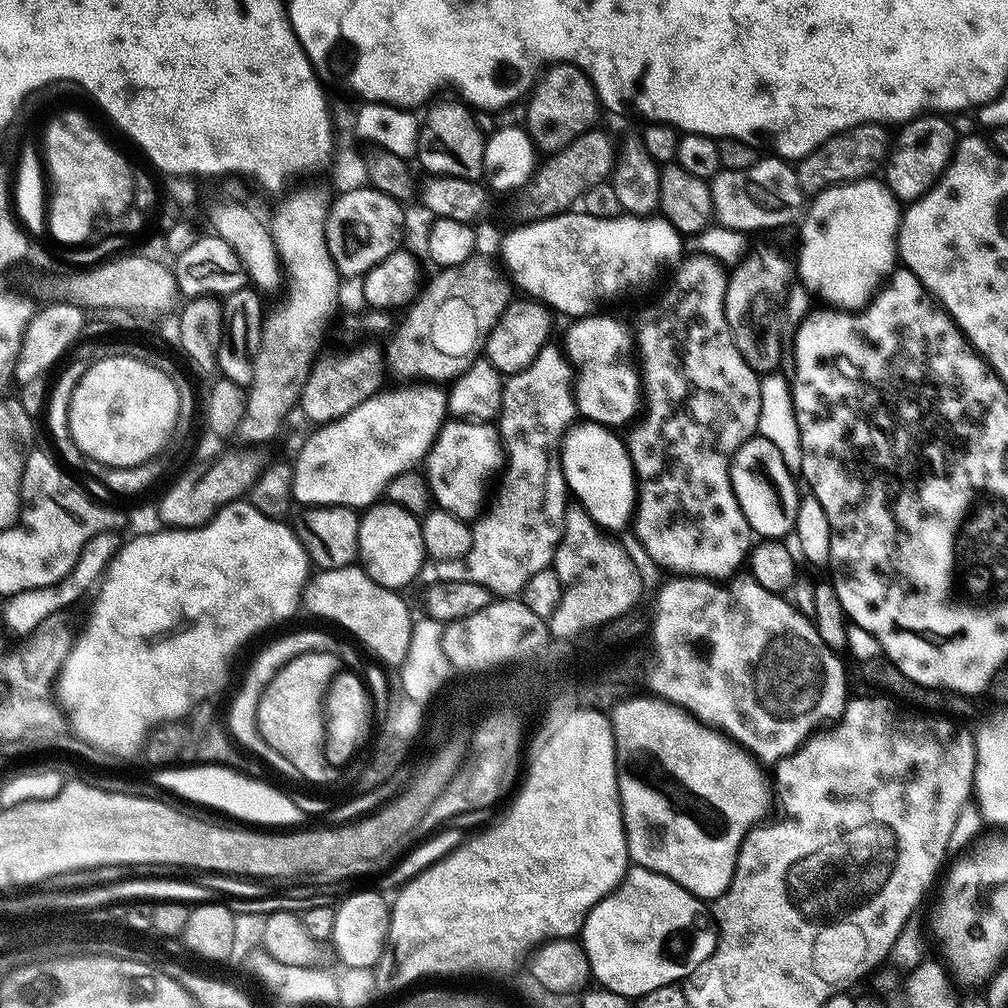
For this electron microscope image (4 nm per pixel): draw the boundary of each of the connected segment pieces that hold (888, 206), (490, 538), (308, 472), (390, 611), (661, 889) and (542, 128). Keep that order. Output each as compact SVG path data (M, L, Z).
M869 178L867 180L852 180L848 184L836 184L824 192L815 193L816 200L807 205L806 211L802 217L800 228L800 264L798 260L798 280L805 284L816 296L821 296L825 300L825 305L831 306L836 310L859 310L872 299L874 293L881 287L882 281L897 267L898 257L896 248L896 234L899 230L900 218L902 213L901 205L898 203L892 191L889 190L887 183L879 179Z
M548 342L541 349L540 353L534 358L532 364L526 366L521 372L509 375L504 381L504 393L502 394L502 402L500 403L500 414L498 417L498 431L500 434L500 442L506 453L506 463L503 465L504 477L500 480L500 489L496 492L496 497L491 497L490 503L481 511L472 524L472 541L476 543L476 548L470 546L472 556L464 555L463 560L442 560L435 565L436 572L441 581L446 580L469 580L470 582L478 582L478 586L486 586L486 590L490 590L495 597L498 598L516 598L521 595L526 586L526 582L530 582L530 578L534 578L534 574L538 574L538 570L546 570L553 567L556 559L556 547L560 544L560 539L564 533L564 515L570 507L570 493L568 483L564 477L564 471L560 465L560 445L564 442L564 436L573 424L577 423L578 413L576 410L576 393L574 391L574 365L568 359L563 347L555 348L554 343Z
M433 383L400 386L394 392L381 390L366 398L362 406L354 406L350 414L329 424L319 425L308 436L292 464L292 498L297 505L341 504L357 510L367 509L384 496L384 488L398 474L415 469L428 455L440 427L449 415L445 389Z
M353 566L351 568L325 568L317 571L304 587L302 597L303 607L309 608L316 616L324 620L333 620L340 628L345 628L352 636L357 636L374 655L388 664L400 666L407 658L410 649L410 640L414 616L408 613L408 604L403 600L399 591L383 588L370 579L363 567Z
M635 866L629 867L625 872L623 880L610 895L603 896L598 903L592 907L587 918L584 919L584 926L582 929L582 943L586 950L586 958L588 959L588 967L590 969L590 976L599 987L608 988L614 994L620 994L629 998L639 998L650 994L654 990L658 990L667 984L676 984L688 979L690 973L698 970L698 966L702 966L702 962L706 962L706 958L710 958L710 954L716 948L716 925L710 915L709 909L706 907L705 901L700 900L697 896L692 896L682 886L678 886L678 882L674 882L670 878L666 878L657 872L651 872L645 868L638 868Z
M567 62L553 63L550 68L540 89L528 104L526 123L527 133L544 154L555 154L582 134L593 131L597 127L596 119L602 113L600 96L587 72Z

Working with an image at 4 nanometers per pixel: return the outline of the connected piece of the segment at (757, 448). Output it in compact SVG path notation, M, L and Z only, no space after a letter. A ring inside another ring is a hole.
M757 434L744 443L732 459L730 478L734 486L734 494L738 498L738 506L742 510L742 514L746 514L746 522L751 526L753 533L757 537L780 540L793 535L802 492L801 489L796 489L797 477L786 466L786 462L782 462L782 454L778 454L778 450L774 447L774 442L770 442Z

